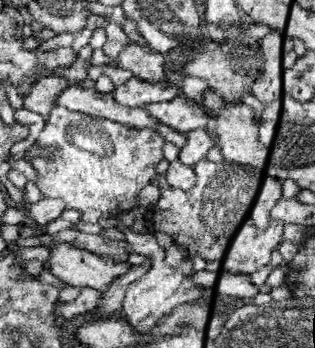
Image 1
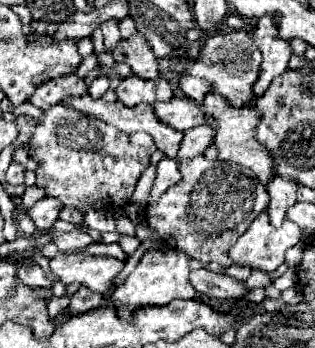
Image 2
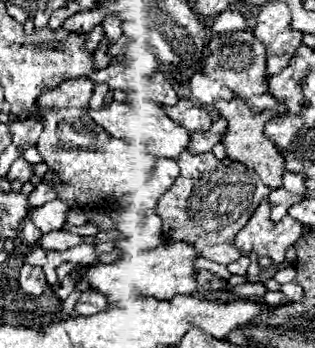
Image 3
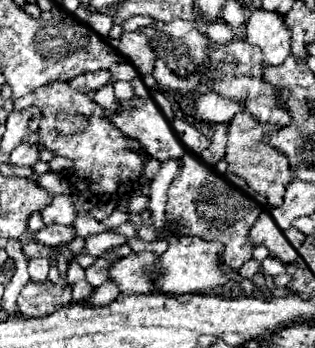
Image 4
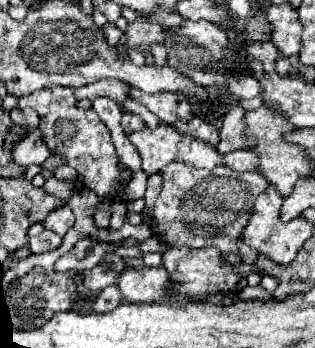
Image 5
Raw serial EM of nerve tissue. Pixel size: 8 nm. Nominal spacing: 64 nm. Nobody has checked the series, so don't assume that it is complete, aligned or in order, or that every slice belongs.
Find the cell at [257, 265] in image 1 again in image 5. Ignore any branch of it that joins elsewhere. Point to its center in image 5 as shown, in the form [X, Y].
[265, 232]

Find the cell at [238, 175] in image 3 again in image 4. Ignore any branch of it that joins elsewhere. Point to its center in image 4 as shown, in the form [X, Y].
[219, 196]

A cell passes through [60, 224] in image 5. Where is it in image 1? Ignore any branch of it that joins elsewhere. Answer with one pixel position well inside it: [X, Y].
[47, 210]

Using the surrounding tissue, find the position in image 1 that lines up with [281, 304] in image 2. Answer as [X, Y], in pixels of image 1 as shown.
[269, 302]

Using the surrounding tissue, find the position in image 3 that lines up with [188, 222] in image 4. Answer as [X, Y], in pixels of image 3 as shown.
[179, 227]

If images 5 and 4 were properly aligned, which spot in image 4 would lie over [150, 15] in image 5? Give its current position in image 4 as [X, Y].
[142, 22]

